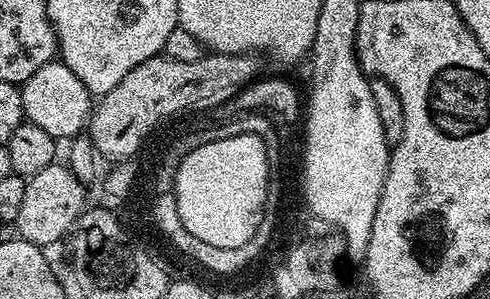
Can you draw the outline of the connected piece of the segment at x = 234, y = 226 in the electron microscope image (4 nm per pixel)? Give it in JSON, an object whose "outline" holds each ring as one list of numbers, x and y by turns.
{"outline":[[255,134,209,141,180,157,174,174,173,197,179,206,183,226,199,242,219,247,242,246,263,222,267,202,268,156]]}

